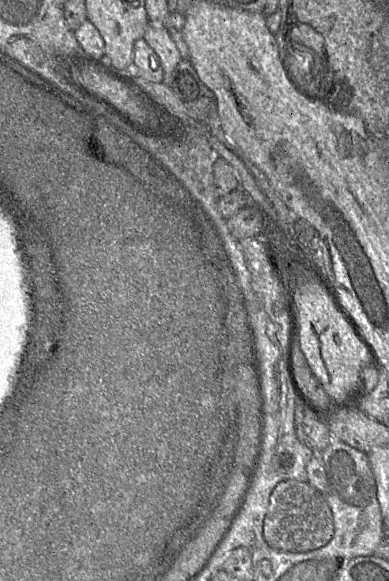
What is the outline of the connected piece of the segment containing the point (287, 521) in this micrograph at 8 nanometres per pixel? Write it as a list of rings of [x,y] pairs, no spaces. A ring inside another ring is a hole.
[[[292,479],[275,486],[263,524],[263,537],[270,547],[287,552],[308,552],[328,544],[333,534],[333,515],[324,493],[307,482]]]

